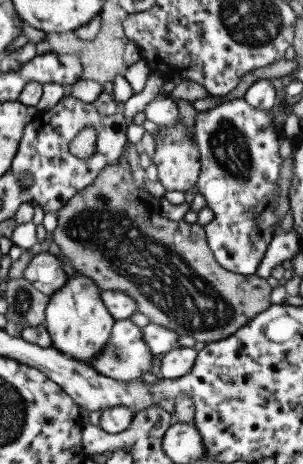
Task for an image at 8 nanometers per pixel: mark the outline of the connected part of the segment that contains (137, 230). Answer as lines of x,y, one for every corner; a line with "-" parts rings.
126,142
124,146
124,150
122,150
122,156
118,158
119,164
106,166
90,186
86,186
86,188
76,193
76,195
57,212
58,222
56,228
52,232
53,240
58,244
62,254
68,258
72,266
80,275
92,278
101,291
120,290
124,292
124,294
128,294
128,296
136,302
138,312
144,314
144,316
148,316
150,323
164,326
164,328
168,328
168,330
174,330
178,336
192,336
192,338
198,342
216,342
220,339
232,336
232,334
242,328
242,326
247,325
256,314
264,312
269,306
273,305
270,300
272,287
265,278
258,276
256,273
245,277
244,274
236,274
236,272
230,272
230,270
222,268
222,266
216,262
214,255
212,255
212,251
207,243
206,231
202,225
198,223
190,224
184,220
172,221
165,217
161,208
160,199
152,197
146,189
138,188
136,185
130,163
126,157
127,146
128,142

